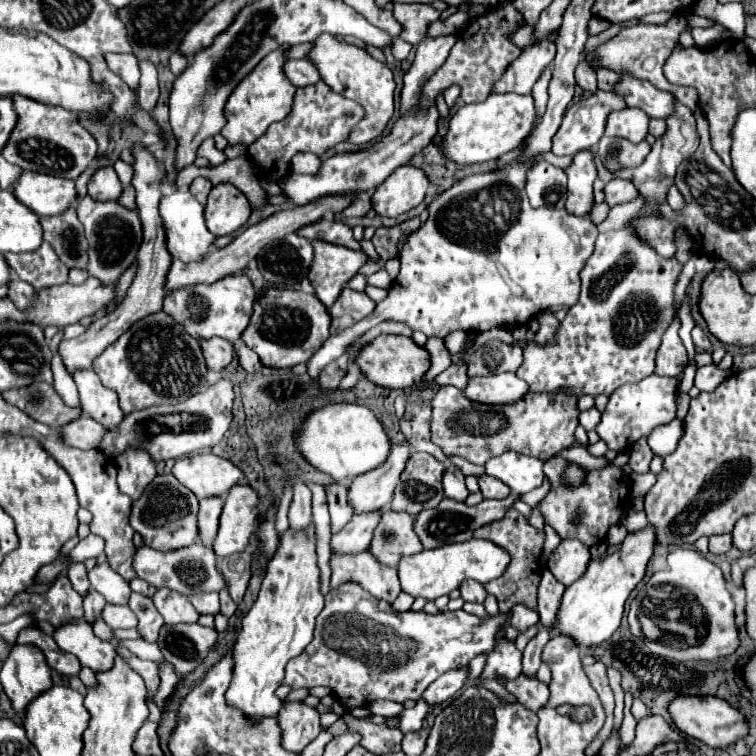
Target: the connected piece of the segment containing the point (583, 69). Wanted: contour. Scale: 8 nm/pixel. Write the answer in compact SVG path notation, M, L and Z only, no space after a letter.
M582 60L576 68L576 84L588 94L594 94L598 90L596 88L596 72L588 66L586 60Z

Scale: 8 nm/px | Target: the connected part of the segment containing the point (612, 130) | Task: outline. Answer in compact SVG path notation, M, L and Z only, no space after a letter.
M624 108L618 112L612 112L608 116L606 124L606 136L616 136L616 138L626 138L632 140L634 144L646 140L648 136L648 114L640 112L638 108Z

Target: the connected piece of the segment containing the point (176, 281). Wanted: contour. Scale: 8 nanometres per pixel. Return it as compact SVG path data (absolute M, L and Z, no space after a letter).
M348 194L348 196L322 196L320 200L314 200L312 204L304 204L304 206L294 206L294 208L286 208L286 210L280 210L272 216L268 216L266 220L254 224L254 226L248 226L244 232L240 232L228 246L220 248L220 250L212 250L208 252L208 256L204 256L204 260L200 262L188 262L184 264L182 260L174 260L172 262L172 268L168 272L168 278L166 278L166 290L174 290L174 288L180 288L180 286L192 286L192 284L212 284L228 274L236 274L240 272L242 268L246 268L246 264L256 258L256 254L270 242L270 240L278 240L278 238L284 238L286 234L290 232L298 232L300 228L308 226L308 224L314 224L316 220L322 220L322 216L326 212L332 212L334 216L336 214L342 214L342 210L356 198L356 194Z

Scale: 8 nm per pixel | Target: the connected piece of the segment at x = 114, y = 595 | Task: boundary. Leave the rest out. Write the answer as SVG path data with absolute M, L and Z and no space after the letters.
M102 564L102 566L94 566L90 572L88 572L88 578L92 582L92 588L96 592L100 592L108 604L128 604L128 598L132 594L128 582L116 574L108 564Z

